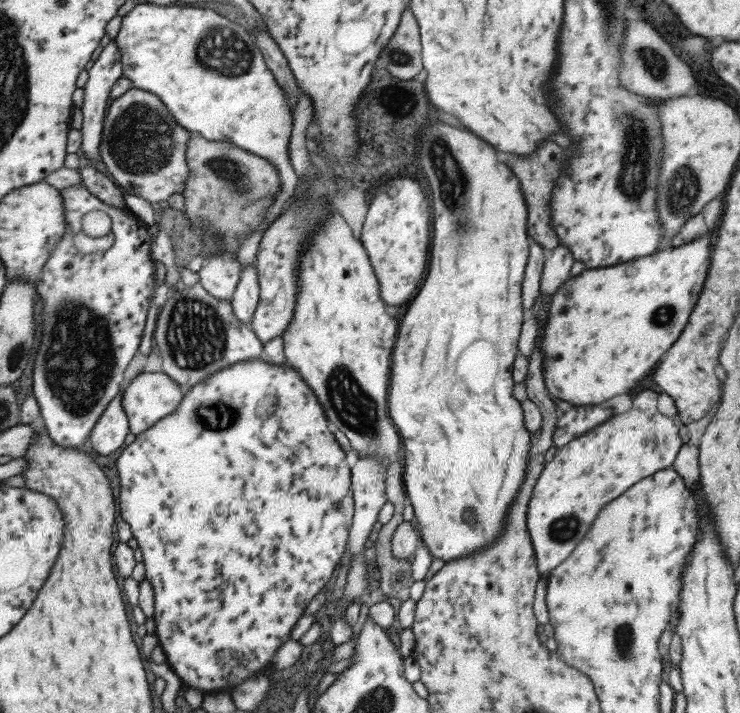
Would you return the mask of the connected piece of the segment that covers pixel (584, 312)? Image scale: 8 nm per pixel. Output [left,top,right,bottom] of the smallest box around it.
[537,235,711,406]

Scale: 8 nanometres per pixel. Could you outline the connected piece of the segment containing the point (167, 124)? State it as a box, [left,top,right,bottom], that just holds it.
[99,88,189,203]

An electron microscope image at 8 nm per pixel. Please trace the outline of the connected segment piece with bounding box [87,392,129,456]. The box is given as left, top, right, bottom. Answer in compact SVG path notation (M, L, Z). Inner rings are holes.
M119 392L109 401L101 416L97 418L87 438L93 450L105 456L123 444L123 438L128 432L127 415L123 411L121 392Z

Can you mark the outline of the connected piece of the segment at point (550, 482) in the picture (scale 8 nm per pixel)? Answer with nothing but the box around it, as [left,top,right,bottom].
[526,388,681,573]

